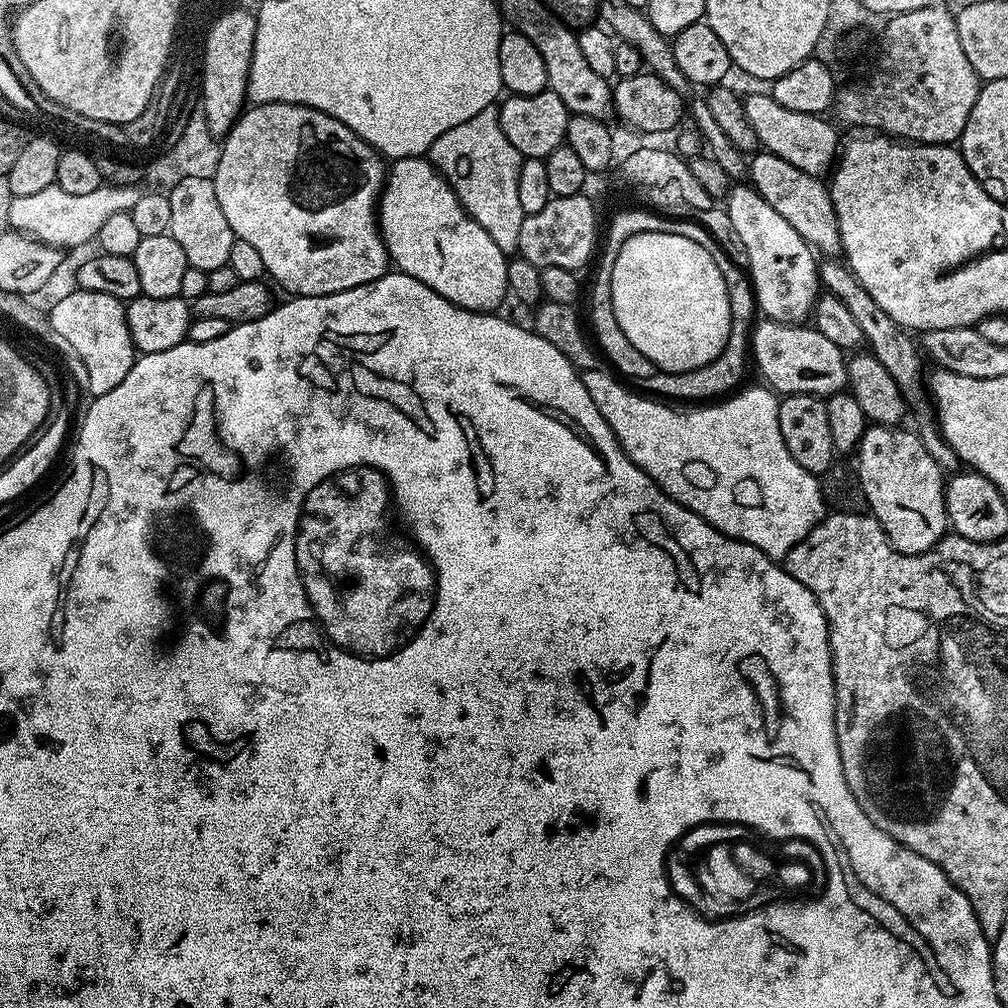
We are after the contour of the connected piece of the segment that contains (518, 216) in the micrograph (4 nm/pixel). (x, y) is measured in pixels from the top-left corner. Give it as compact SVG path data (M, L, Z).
M495 107L487 108L482 110L482 114L474 114L470 122L462 122L462 126L446 130L442 138L432 143L430 159L474 222L478 222L478 226L482 226L482 230L498 242L505 254L515 253L526 215L522 202L518 202L518 174L522 157L514 146L510 146L510 138L502 134L499 111Z

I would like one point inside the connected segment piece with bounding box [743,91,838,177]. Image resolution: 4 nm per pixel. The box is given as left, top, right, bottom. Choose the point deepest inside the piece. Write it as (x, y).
(807, 141)

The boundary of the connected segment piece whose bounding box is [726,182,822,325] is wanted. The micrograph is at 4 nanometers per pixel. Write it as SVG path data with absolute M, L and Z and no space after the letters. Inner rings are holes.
M740 182L728 189L726 209L735 239L748 255L746 272L751 279L759 311L767 319L782 321L783 324L799 325L807 321L812 315L812 309L816 307L817 296L822 292L818 256L812 245L802 238L802 234L798 234L798 230L794 230L794 226L790 226L790 222L786 222L786 218L782 218L782 214L778 214L778 210L774 210L774 206L770 206L770 202L766 202L766 198L762 198L762 194L758 194L755 188L747 183Z

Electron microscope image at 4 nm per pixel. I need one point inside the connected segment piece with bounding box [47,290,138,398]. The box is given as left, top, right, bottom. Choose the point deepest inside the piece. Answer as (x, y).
(95, 324)

